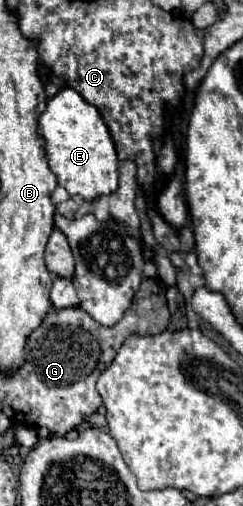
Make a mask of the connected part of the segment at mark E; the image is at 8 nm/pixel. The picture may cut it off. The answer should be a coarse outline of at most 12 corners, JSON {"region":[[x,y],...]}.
{"region":[[63,88],[39,116],[51,172],[71,196],[117,188],[99,110]]}

